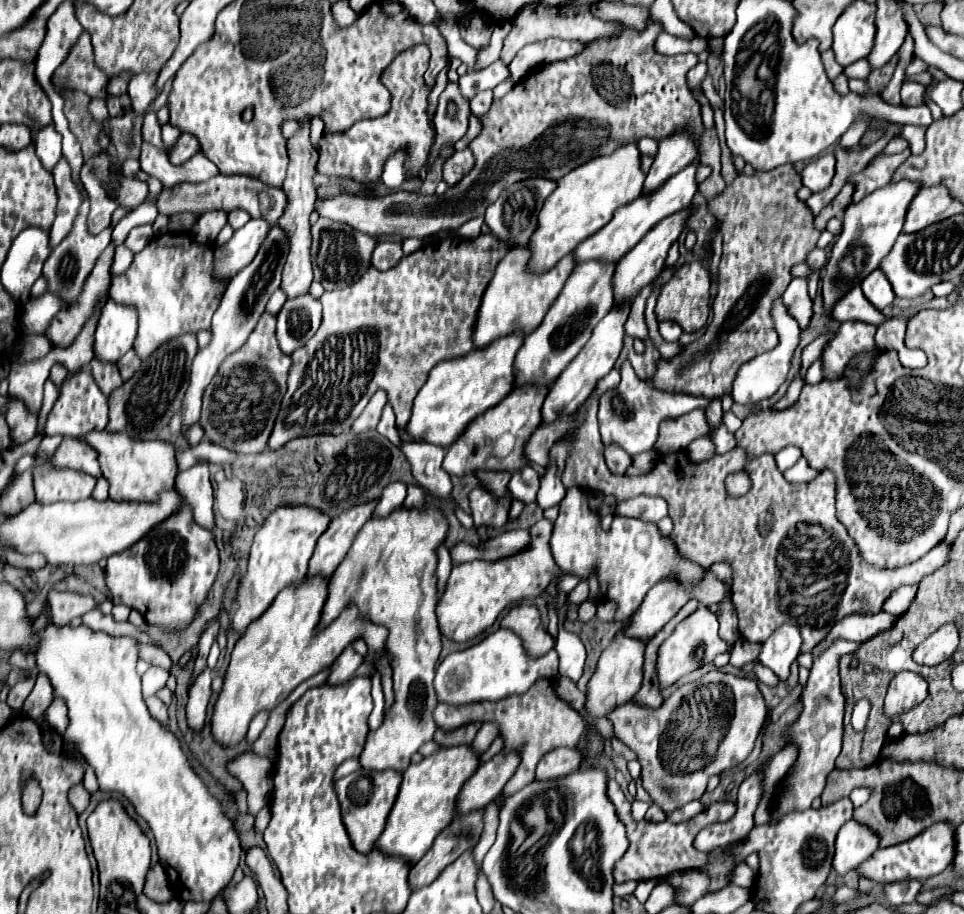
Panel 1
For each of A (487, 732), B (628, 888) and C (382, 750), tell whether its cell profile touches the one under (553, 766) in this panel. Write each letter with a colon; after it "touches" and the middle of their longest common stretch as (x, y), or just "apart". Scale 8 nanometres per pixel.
A: apart
B: apart
C: apart

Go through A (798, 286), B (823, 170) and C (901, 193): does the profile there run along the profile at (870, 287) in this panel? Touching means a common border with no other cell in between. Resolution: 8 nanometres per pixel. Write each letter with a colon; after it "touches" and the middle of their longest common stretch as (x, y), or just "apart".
A: apart
B: apart
C: touches (868, 275)

